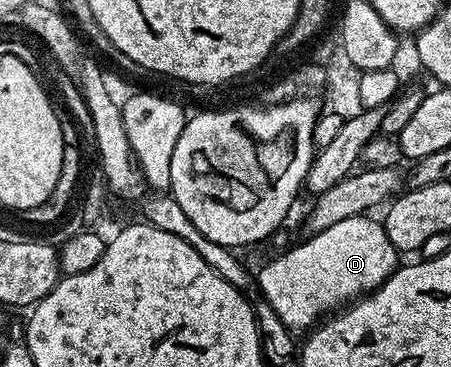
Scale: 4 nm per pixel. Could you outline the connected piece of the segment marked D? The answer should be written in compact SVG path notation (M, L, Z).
M367 214L346 217L346 221L338 221L338 225L330 225L330 229L322 229L322 233L309 235L297 247L281 253L258 271L259 294L270 305L282 322L292 328L293 332L304 333L321 322L329 313L343 308L345 305L375 291L392 276L398 266L396 246L386 237L386 229L379 218L368 219Z

